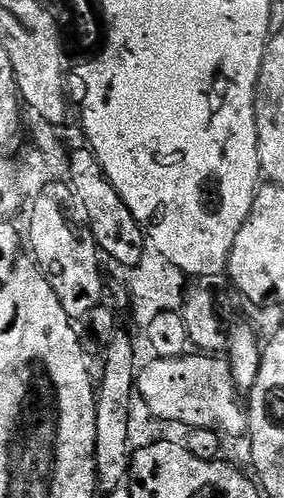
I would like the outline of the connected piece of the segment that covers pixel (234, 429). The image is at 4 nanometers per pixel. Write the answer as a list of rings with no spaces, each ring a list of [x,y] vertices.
[[[186,353],[171,359],[157,357],[138,372],[136,388],[150,413],[160,420],[181,423],[191,431],[212,429],[226,438],[244,438],[248,434],[248,417],[239,403],[241,395],[233,383],[228,358],[203,353]]]

